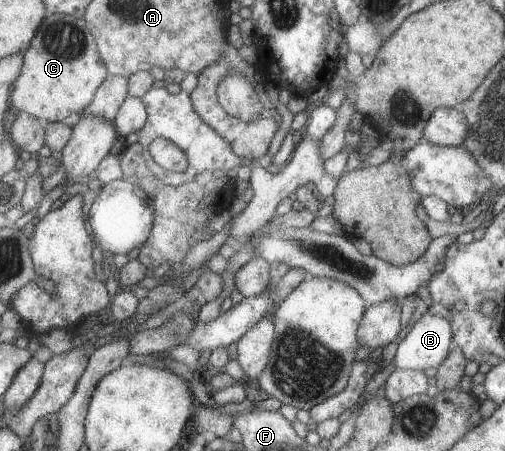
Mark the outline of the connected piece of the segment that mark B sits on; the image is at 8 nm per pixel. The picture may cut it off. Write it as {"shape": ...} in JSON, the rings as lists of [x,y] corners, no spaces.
{"shape":[[[426,311],[410,324],[410,331],[397,344],[395,368],[424,371],[437,367],[453,346],[449,320]]]}

